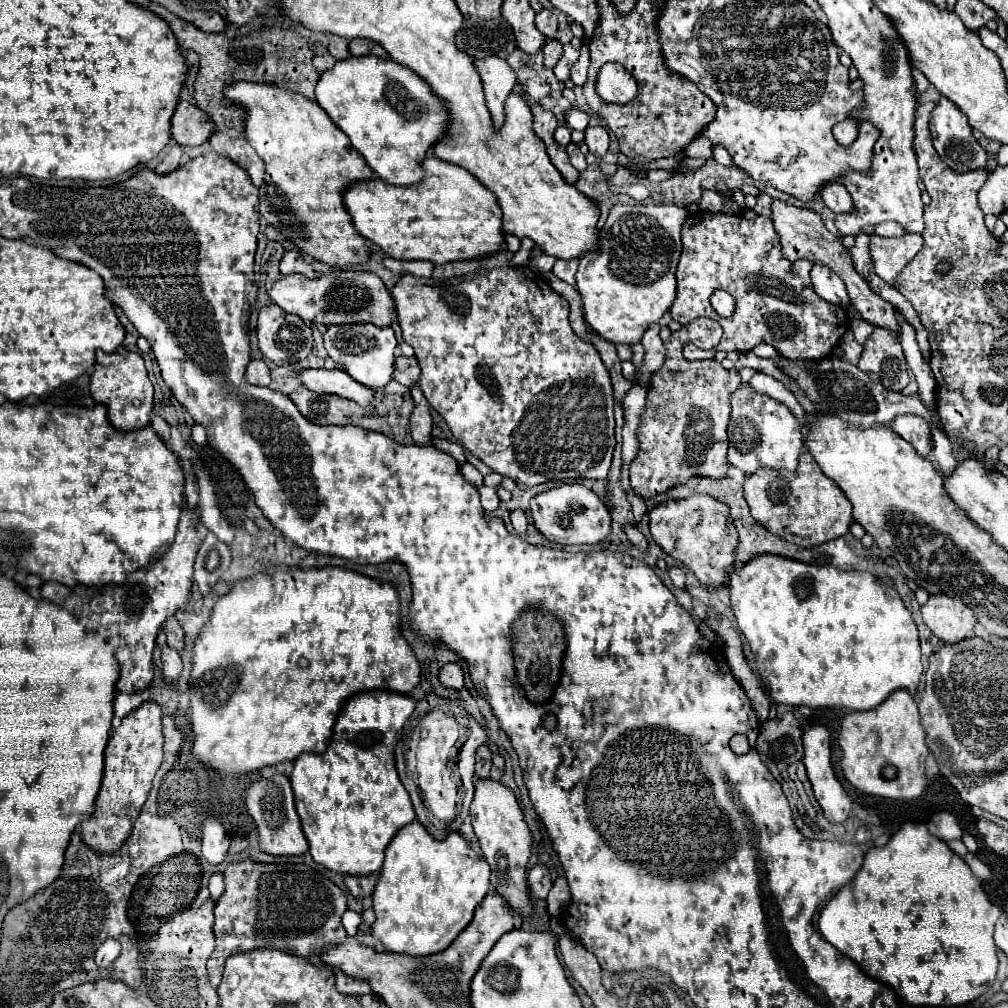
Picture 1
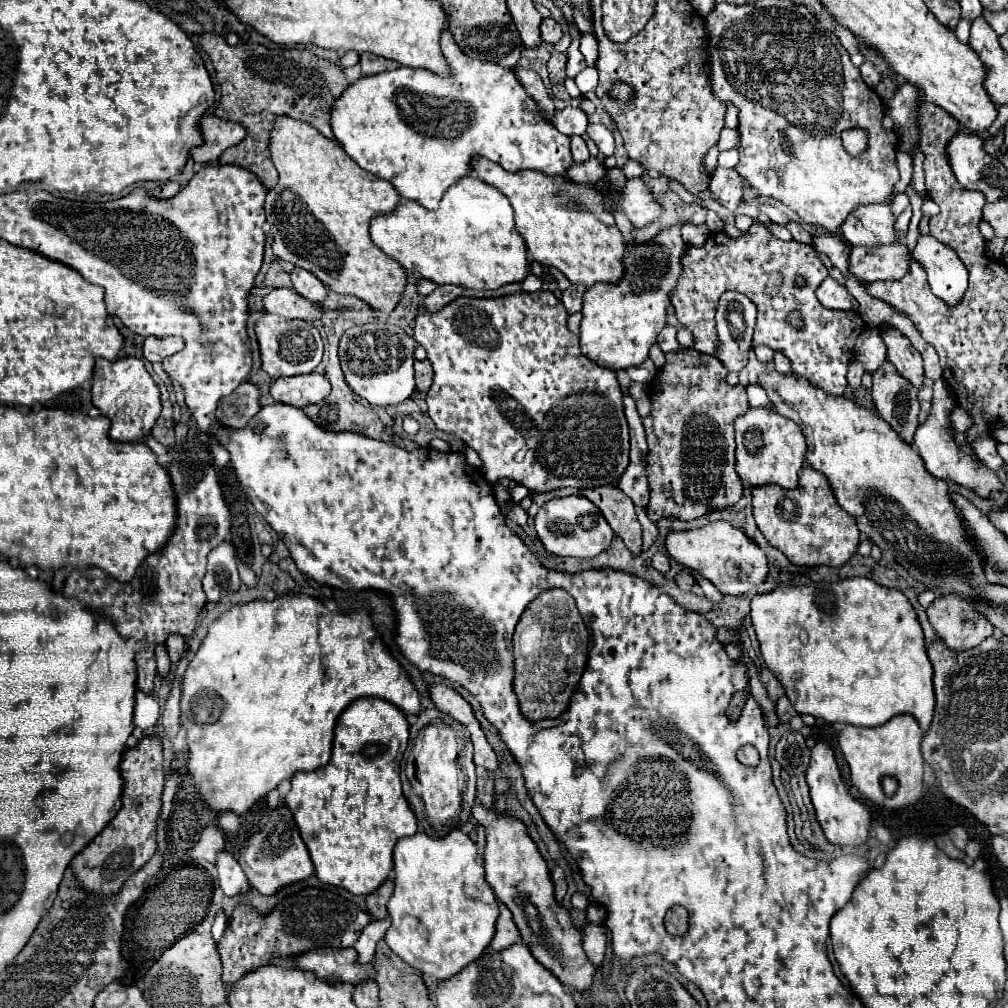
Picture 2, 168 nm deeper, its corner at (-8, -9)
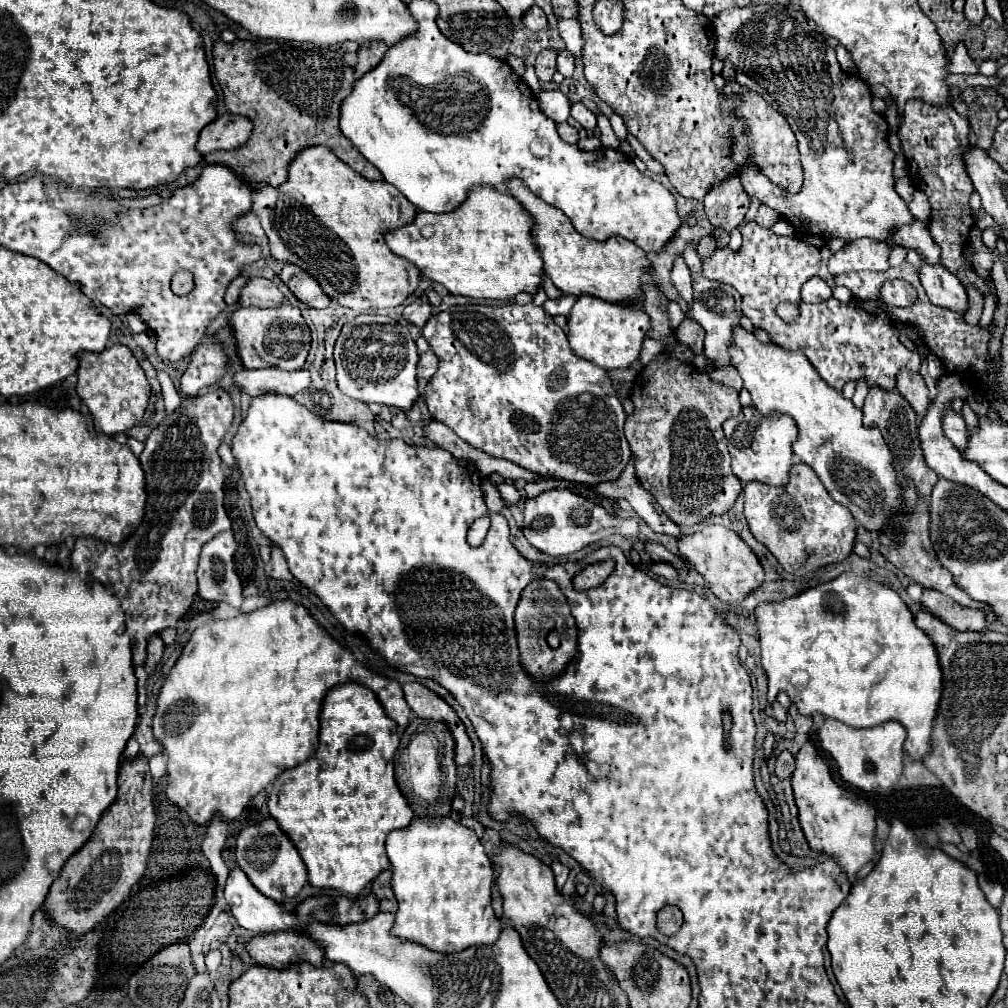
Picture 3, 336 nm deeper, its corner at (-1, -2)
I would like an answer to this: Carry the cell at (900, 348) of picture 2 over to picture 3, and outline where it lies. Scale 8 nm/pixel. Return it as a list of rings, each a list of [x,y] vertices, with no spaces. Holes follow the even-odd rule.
[[[900,370],[898,376],[896,376],[896,390],[912,404],[912,408],[916,410],[918,416],[922,416],[926,412],[930,398],[928,398],[926,384],[924,384],[924,380],[918,372]]]

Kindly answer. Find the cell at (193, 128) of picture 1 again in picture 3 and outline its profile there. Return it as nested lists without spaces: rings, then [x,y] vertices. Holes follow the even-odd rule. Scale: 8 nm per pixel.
[[[222,114],[214,118],[202,132],[196,150],[206,156],[212,150],[234,150],[242,146],[252,132],[252,124],[244,116]]]

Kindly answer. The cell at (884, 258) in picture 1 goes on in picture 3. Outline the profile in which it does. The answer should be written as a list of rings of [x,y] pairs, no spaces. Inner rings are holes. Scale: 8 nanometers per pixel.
[[[858,238],[848,242],[840,252],[832,254],[828,262],[830,274],[842,274],[852,270],[888,270],[890,262],[890,244],[884,240]]]

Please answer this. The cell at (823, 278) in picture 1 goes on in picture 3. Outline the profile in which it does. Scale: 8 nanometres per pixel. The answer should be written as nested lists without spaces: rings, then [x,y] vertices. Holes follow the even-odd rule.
[[[820,276],[810,278],[804,286],[802,286],[802,300],[804,302],[824,302],[832,298],[832,288],[826,284],[826,280],[822,280]]]

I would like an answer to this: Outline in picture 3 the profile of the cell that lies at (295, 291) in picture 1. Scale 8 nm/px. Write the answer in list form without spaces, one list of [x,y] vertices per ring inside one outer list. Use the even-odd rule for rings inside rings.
[[[250,278],[248,284],[242,288],[240,304],[242,306],[260,306],[260,308],[282,306],[284,296],[282,296],[282,292],[278,290],[278,286],[272,280]]]

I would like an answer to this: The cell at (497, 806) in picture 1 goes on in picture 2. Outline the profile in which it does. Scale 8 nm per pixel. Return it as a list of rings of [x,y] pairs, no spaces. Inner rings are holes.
[[[479,803],[471,809],[471,815],[487,829],[485,879],[493,887],[497,899],[505,903],[513,913],[521,941],[529,947],[533,957],[543,967],[547,967],[569,991],[583,993],[591,989],[595,965],[585,957],[581,945],[581,929],[573,925],[569,911],[557,905],[549,867],[527,835],[525,825],[519,819],[501,817]]]

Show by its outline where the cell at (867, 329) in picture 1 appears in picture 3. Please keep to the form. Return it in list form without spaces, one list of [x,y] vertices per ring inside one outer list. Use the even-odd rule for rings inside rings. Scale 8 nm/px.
[[[738,326],[738,330],[734,330],[732,354],[734,354],[734,366],[744,380],[744,388],[752,394],[756,410],[762,414],[776,410],[780,414],[790,414],[796,420],[800,436],[792,446],[794,454],[800,458],[800,462],[808,464],[818,474],[818,478],[822,480],[828,494],[838,504],[846,506],[852,512],[852,516],[858,520],[858,524],[862,524],[870,532],[880,534],[890,518],[894,518],[898,514],[914,514],[918,498],[920,498],[918,490],[916,490],[914,482],[910,482],[910,478],[904,478],[904,484],[900,484],[898,472],[894,468],[894,454],[886,446],[882,432],[876,426],[866,428],[862,424],[862,410],[856,408],[852,400],[844,398],[842,392],[832,390],[820,378],[820,374],[814,370],[814,366],[808,362],[808,358],[804,354],[798,354],[792,350],[782,350],[780,346],[776,346],[772,342],[762,344],[754,338],[754,334],[746,334],[746,330],[742,330],[740,326]]]

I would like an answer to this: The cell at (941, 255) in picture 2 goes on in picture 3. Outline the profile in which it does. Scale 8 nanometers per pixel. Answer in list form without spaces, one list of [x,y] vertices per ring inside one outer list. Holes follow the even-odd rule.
[[[922,262],[920,282],[932,304],[950,308],[956,312],[966,312],[966,308],[968,308],[966,290],[960,286],[958,278],[954,278],[954,274],[950,274],[950,270],[946,266]]]

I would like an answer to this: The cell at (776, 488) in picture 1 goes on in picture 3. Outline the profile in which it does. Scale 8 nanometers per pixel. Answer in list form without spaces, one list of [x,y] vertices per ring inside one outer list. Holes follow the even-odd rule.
[[[794,464],[786,486],[766,486],[748,482],[744,486],[744,516],[754,538],[768,546],[782,568],[794,576],[808,576],[820,566],[842,562],[856,542],[856,520],[838,502],[826,494],[814,470],[806,464]]]

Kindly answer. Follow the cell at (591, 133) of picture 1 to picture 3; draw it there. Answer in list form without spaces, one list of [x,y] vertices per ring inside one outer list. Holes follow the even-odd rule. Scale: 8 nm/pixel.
[[[582,102],[572,104],[572,118],[576,122],[580,122],[586,130],[594,130],[596,128],[596,116]]]

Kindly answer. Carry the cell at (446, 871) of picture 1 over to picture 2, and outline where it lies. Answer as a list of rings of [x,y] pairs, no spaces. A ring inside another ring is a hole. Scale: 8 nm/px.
[[[459,829],[451,831],[443,839],[433,839],[427,833],[403,837],[393,849],[393,865],[395,891],[387,905],[393,923],[385,935],[385,943],[389,945],[389,949],[403,961],[413,965],[413,969],[433,979],[449,979],[465,969],[471,961],[477,961],[495,935],[499,905],[493,889],[485,881],[483,859],[479,857],[471,837]]]

